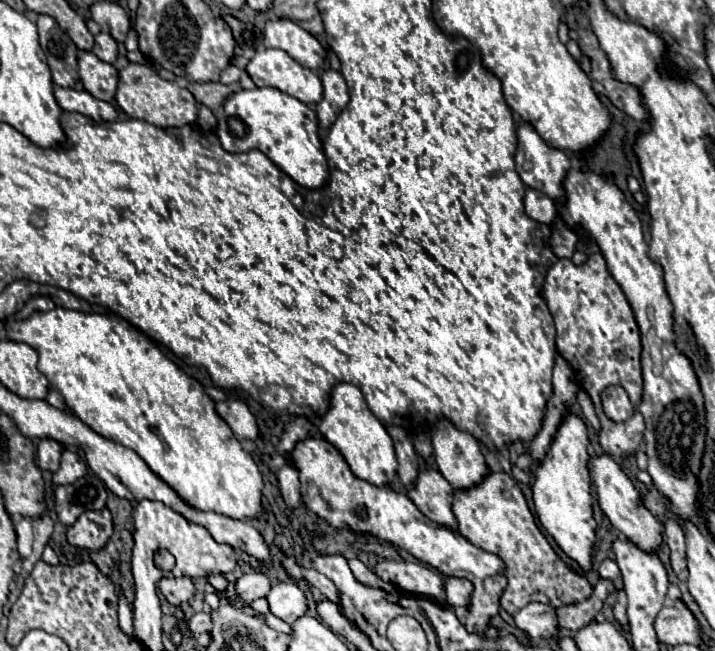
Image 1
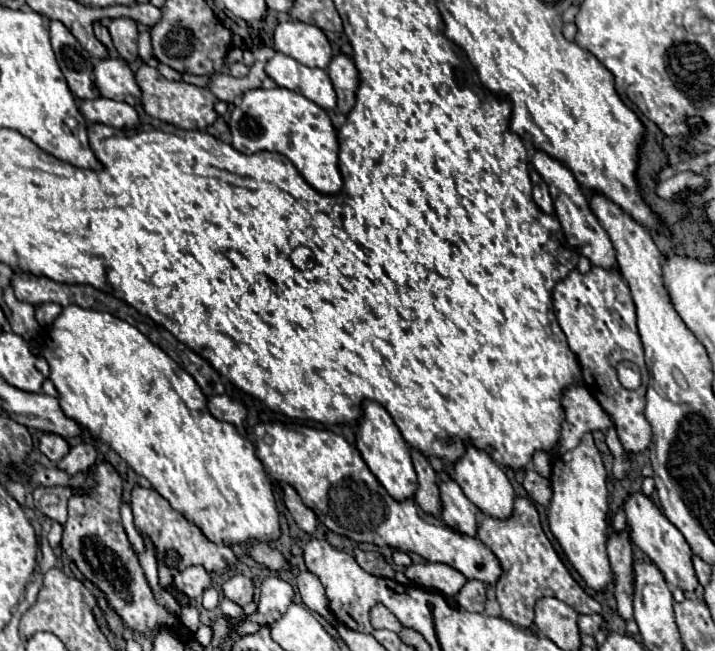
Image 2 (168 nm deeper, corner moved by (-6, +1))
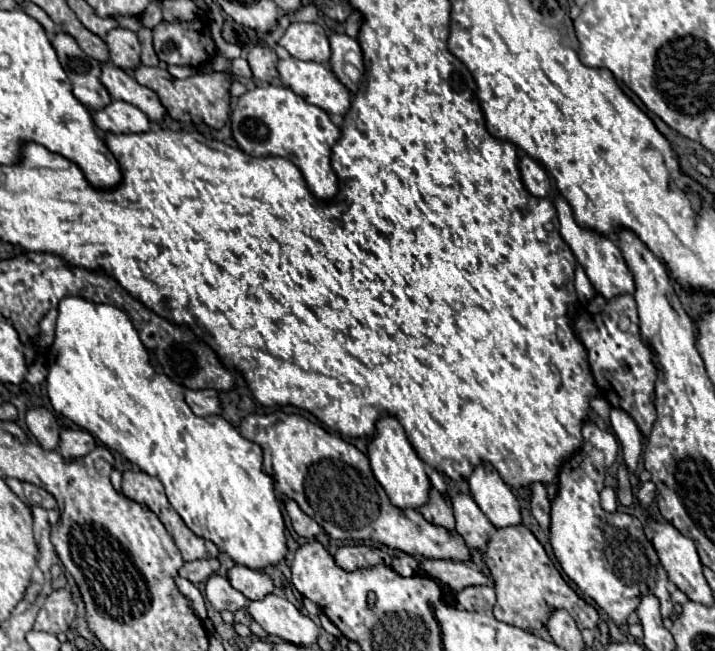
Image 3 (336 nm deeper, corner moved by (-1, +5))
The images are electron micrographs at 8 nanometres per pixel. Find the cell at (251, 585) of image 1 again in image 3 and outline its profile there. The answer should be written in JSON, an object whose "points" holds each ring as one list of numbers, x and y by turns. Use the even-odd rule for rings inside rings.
{"points":[[211,575,205,583,205,599,217,611,237,611,247,605,247,599,231,587,231,583,221,575]]}

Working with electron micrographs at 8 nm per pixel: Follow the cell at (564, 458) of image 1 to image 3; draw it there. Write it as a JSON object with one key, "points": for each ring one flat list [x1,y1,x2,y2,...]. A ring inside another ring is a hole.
{"points":[[587,423,583,427,583,439,585,445,581,451,563,465,559,473,559,493,551,503,551,545,561,569,617,627,625,625,629,613,641,603,645,583,647,593,653,593,659,599,663,619,673,617,675,605,667,591,667,573,659,563,653,543,647,539,641,521,631,515,607,513,599,503,599,493,605,487,605,473,619,453,615,435,599,429,595,423]]}

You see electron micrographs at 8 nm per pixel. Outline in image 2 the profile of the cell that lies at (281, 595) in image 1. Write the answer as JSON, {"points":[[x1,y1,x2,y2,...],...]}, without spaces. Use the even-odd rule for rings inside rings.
{"points":[[270,575,268,579,264,579,260,583,260,603,252,615,242,613,236,619,230,619,230,617,224,617,224,619,230,625,236,625,238,621,252,621,252,623,266,625,270,621,278,621,278,617,282,617,282,613,286,613,292,599,294,599,292,585,284,579,280,579,278,575]]}

